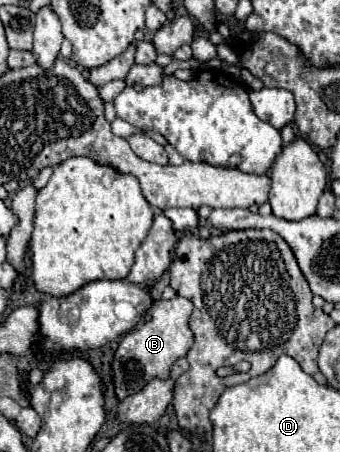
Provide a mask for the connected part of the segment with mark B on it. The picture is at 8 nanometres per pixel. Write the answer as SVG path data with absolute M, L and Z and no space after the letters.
M174 297L170 301L160 299L152 305L152 319L122 337L112 361L114 387L120 401L132 393L138 393L150 379L166 377L170 365L186 355L192 345L192 333L188 327L190 313L192 303L184 297Z

